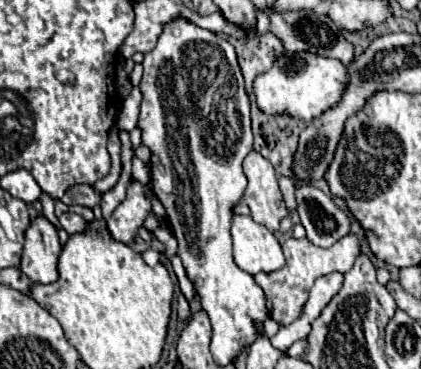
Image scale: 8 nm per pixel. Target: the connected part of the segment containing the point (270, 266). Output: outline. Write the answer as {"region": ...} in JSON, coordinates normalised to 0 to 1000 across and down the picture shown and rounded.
{"region":[[[556,585],[551,650],[561,715],[599,748],[613,737],[665,732],[679,715],[660,645],[594,585]]]}

